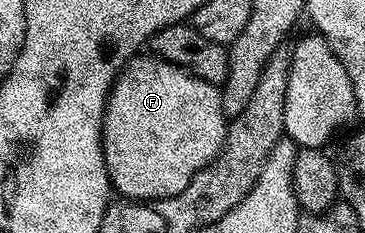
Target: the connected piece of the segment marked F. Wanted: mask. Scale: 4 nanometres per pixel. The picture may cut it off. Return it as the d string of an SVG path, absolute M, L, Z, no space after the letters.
M150 53L131 60L115 78L107 108L103 114L103 156L111 186L127 201L154 201L179 195L193 181L195 174L209 165L223 148L228 116L216 84L199 79L184 67Z

